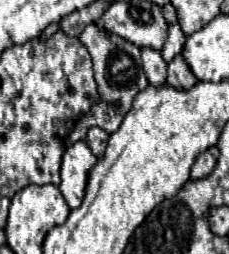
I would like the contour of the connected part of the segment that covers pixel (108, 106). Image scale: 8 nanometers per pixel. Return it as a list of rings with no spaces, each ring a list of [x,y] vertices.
[[[88,23],[84,27],[84,31],[80,33],[80,41],[84,43],[84,47],[88,49],[92,61],[94,61],[94,75],[96,75],[98,91],[102,97],[102,101],[98,105],[94,105],[92,113],[86,115],[80,123],[86,125],[86,129],[100,127],[108,133],[114,133],[120,127],[124,115],[128,113],[134,95],[148,87],[148,79],[146,79],[146,75],[142,71],[142,63],[140,63],[140,49],[134,43],[130,43],[114,33],[102,31],[96,23]]]

